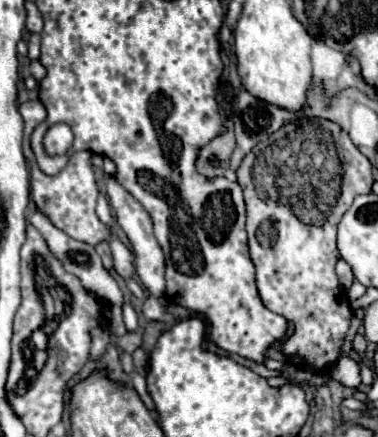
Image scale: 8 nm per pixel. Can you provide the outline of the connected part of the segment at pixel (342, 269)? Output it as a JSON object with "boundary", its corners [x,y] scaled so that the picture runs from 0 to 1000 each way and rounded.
{"boundary":[[[910,593],[894,597],[894,606],[889,606],[889,629],[894,629],[894,638],[899,638],[899,652],[905,652],[910,661],[926,661],[926,652],[931,652],[931,643],[937,643],[937,625],[931,625],[926,606],[921,606]]]}

